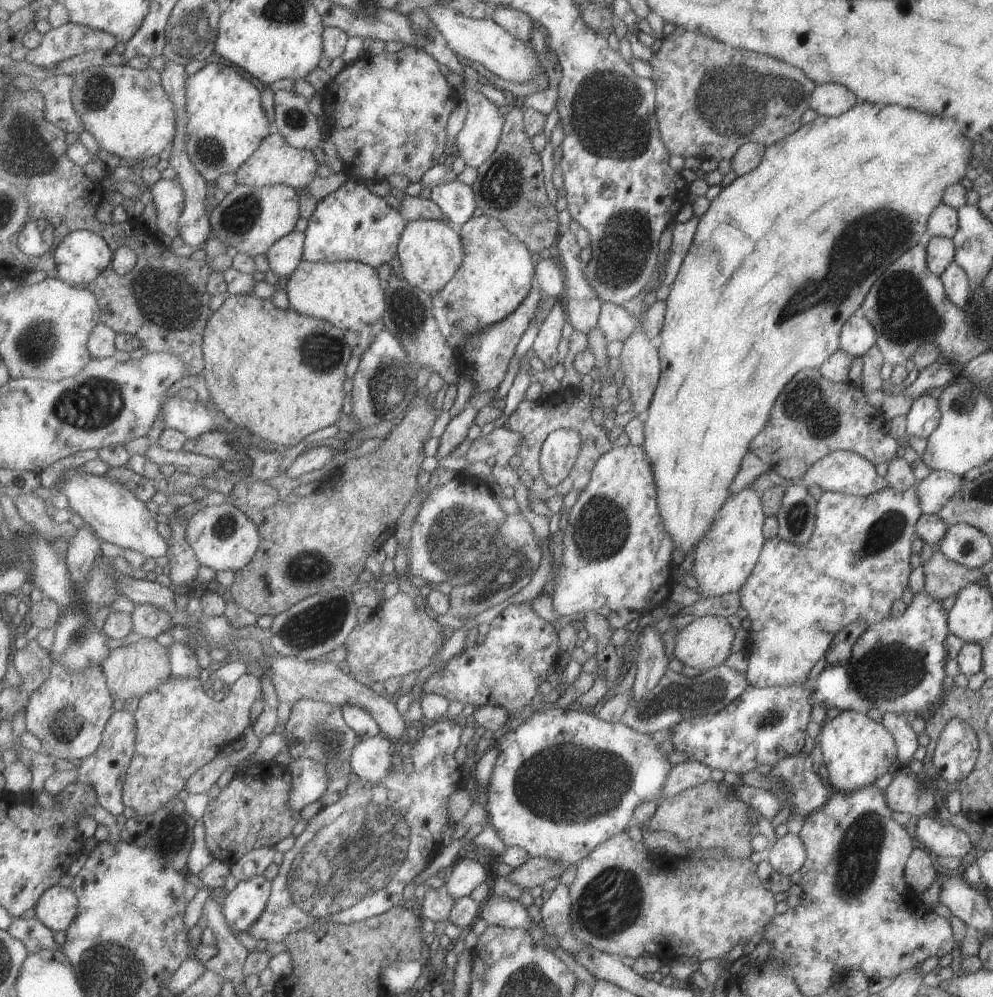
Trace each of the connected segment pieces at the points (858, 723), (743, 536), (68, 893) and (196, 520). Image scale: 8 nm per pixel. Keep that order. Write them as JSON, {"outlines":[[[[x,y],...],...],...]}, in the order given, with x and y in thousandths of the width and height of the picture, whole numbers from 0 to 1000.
{"outlines":[[[[846,713],[838,722],[830,722],[826,728],[823,744],[829,764],[835,775],[833,787],[838,793],[858,794],[880,787],[888,776],[903,771],[902,747],[897,736],[872,716]]],[[[754,488],[742,495],[735,495],[726,510],[720,514],[716,531],[700,546],[696,574],[702,584],[699,593],[704,599],[718,600],[732,595],[742,595],[760,569],[771,544],[767,529],[772,519],[767,514],[764,495],[764,492],[756,491]]],[[[53,889],[42,898],[35,920],[55,935],[66,935],[80,918],[80,901],[72,889]]],[[[232,503],[221,508],[203,508],[189,522],[188,542],[202,567],[218,574],[239,574],[255,563],[264,548],[264,537],[259,526]]]]}

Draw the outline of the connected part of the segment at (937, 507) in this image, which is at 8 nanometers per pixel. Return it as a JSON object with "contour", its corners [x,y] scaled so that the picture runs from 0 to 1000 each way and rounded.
{"contour":[[[939,472],[921,486],[921,499],[925,504],[928,517],[943,516],[952,511],[954,502],[966,493],[970,479],[966,476],[950,472]]]}

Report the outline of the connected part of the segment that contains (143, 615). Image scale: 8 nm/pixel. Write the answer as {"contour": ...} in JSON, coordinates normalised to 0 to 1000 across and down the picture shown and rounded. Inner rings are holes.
{"contour":[[[137,606],[133,615],[134,634],[141,640],[157,641],[174,630],[172,616],[152,606]]]}

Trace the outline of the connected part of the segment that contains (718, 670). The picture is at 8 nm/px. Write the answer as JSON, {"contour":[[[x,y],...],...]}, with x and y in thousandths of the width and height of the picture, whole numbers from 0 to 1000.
{"contour":[[[726,666],[697,680],[685,677],[672,671],[663,686],[652,696],[629,710],[622,723],[648,737],[656,737],[684,726],[686,720],[700,720],[708,716],[720,716],[728,712],[753,688],[749,676],[742,676],[738,670]]]}

